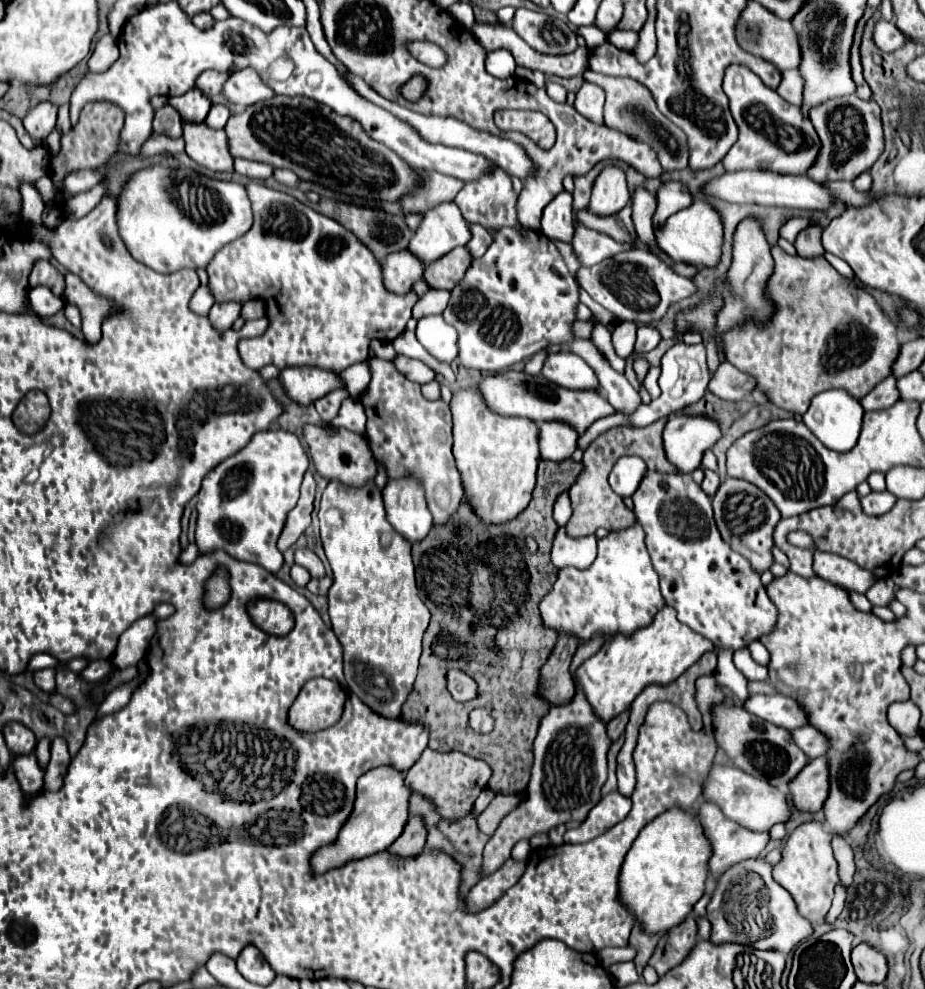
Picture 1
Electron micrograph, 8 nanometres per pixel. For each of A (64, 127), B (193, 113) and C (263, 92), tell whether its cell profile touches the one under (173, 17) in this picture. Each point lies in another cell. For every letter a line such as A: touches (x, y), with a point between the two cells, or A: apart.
A: touches (69, 114)
B: touches (181, 94)
C: touches (248, 67)

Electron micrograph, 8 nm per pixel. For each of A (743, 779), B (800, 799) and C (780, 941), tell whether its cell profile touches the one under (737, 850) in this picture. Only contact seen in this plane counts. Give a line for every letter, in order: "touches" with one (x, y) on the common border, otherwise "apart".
A: touches (732, 819)
B: apart
C: touches (733, 864)

